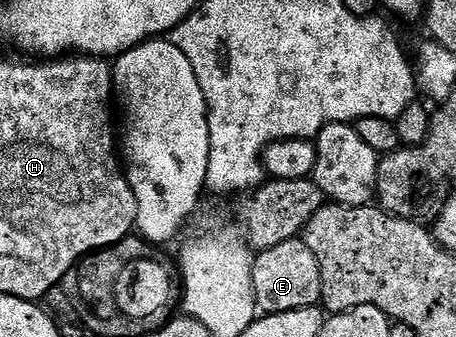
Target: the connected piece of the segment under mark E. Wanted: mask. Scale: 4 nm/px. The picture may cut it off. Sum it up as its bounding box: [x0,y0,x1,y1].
[253,238,321,314]

